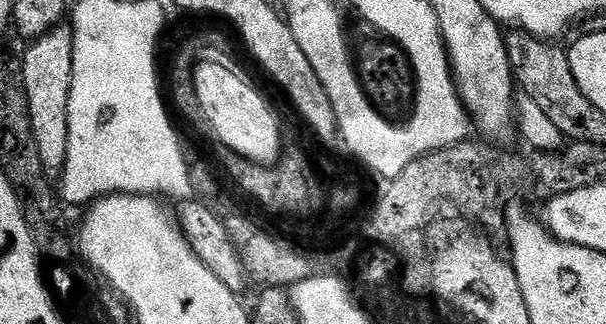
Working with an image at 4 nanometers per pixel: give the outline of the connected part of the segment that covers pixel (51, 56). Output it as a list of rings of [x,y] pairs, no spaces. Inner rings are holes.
[[[58,24],[48,33],[34,40],[28,47],[30,47],[29,51],[22,56],[21,60],[24,84],[27,86],[32,133],[46,174],[57,175],[65,168],[69,148],[69,103],[74,73],[73,30],[68,24]]]

